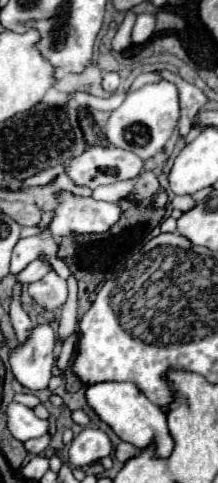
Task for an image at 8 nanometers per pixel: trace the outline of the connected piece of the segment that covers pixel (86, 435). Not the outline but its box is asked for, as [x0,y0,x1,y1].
[68,429,112,467]

